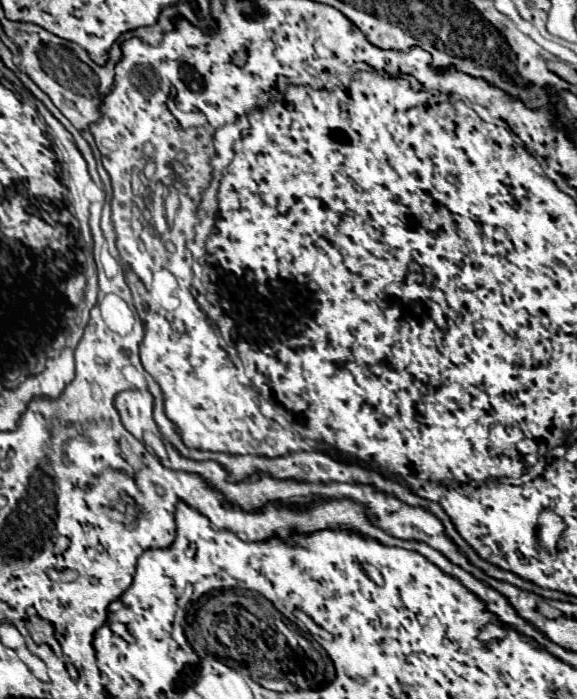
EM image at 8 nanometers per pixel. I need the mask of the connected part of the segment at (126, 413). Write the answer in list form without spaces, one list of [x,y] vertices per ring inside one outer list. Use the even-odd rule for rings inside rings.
[[[125,390],[115,396],[115,408],[121,416],[123,426],[137,438],[143,440],[145,432],[161,436],[153,420],[153,396],[147,390]]]

